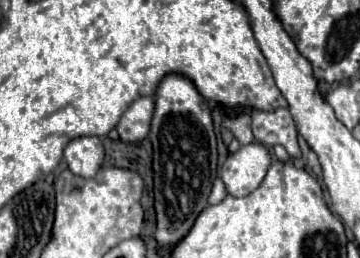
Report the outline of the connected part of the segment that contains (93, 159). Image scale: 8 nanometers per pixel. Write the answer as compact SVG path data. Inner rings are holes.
M77 137L65 147L67 167L81 177L93 177L101 167L105 149L99 137Z

